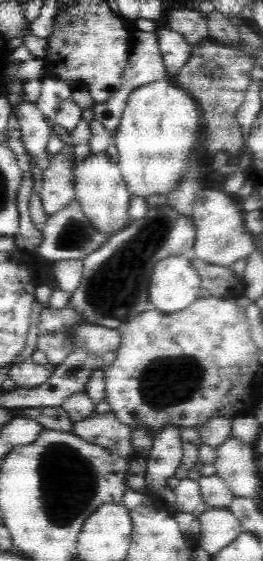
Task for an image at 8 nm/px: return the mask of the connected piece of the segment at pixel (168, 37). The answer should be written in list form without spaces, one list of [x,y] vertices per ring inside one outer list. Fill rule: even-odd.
[[[164,28],[159,31],[158,41],[162,48],[162,60],[166,67],[168,78],[177,75],[179,69],[184,67],[191,57],[192,50],[183,35],[176,31]]]

